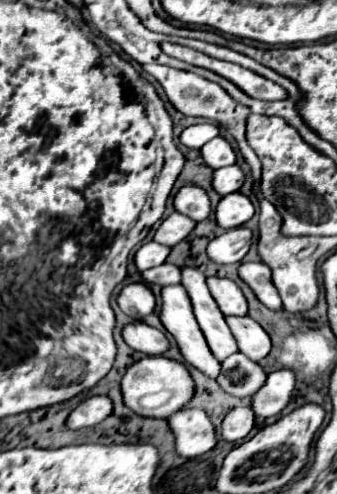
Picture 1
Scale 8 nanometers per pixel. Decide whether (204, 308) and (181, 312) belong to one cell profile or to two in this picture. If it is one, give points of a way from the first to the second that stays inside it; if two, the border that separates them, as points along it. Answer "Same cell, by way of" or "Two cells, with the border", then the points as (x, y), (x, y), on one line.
Two cells, with the border (181, 284), (185, 291), (187, 291), (195, 319), (207, 340), (209, 349), (215, 356), (215, 359), (220, 362)

